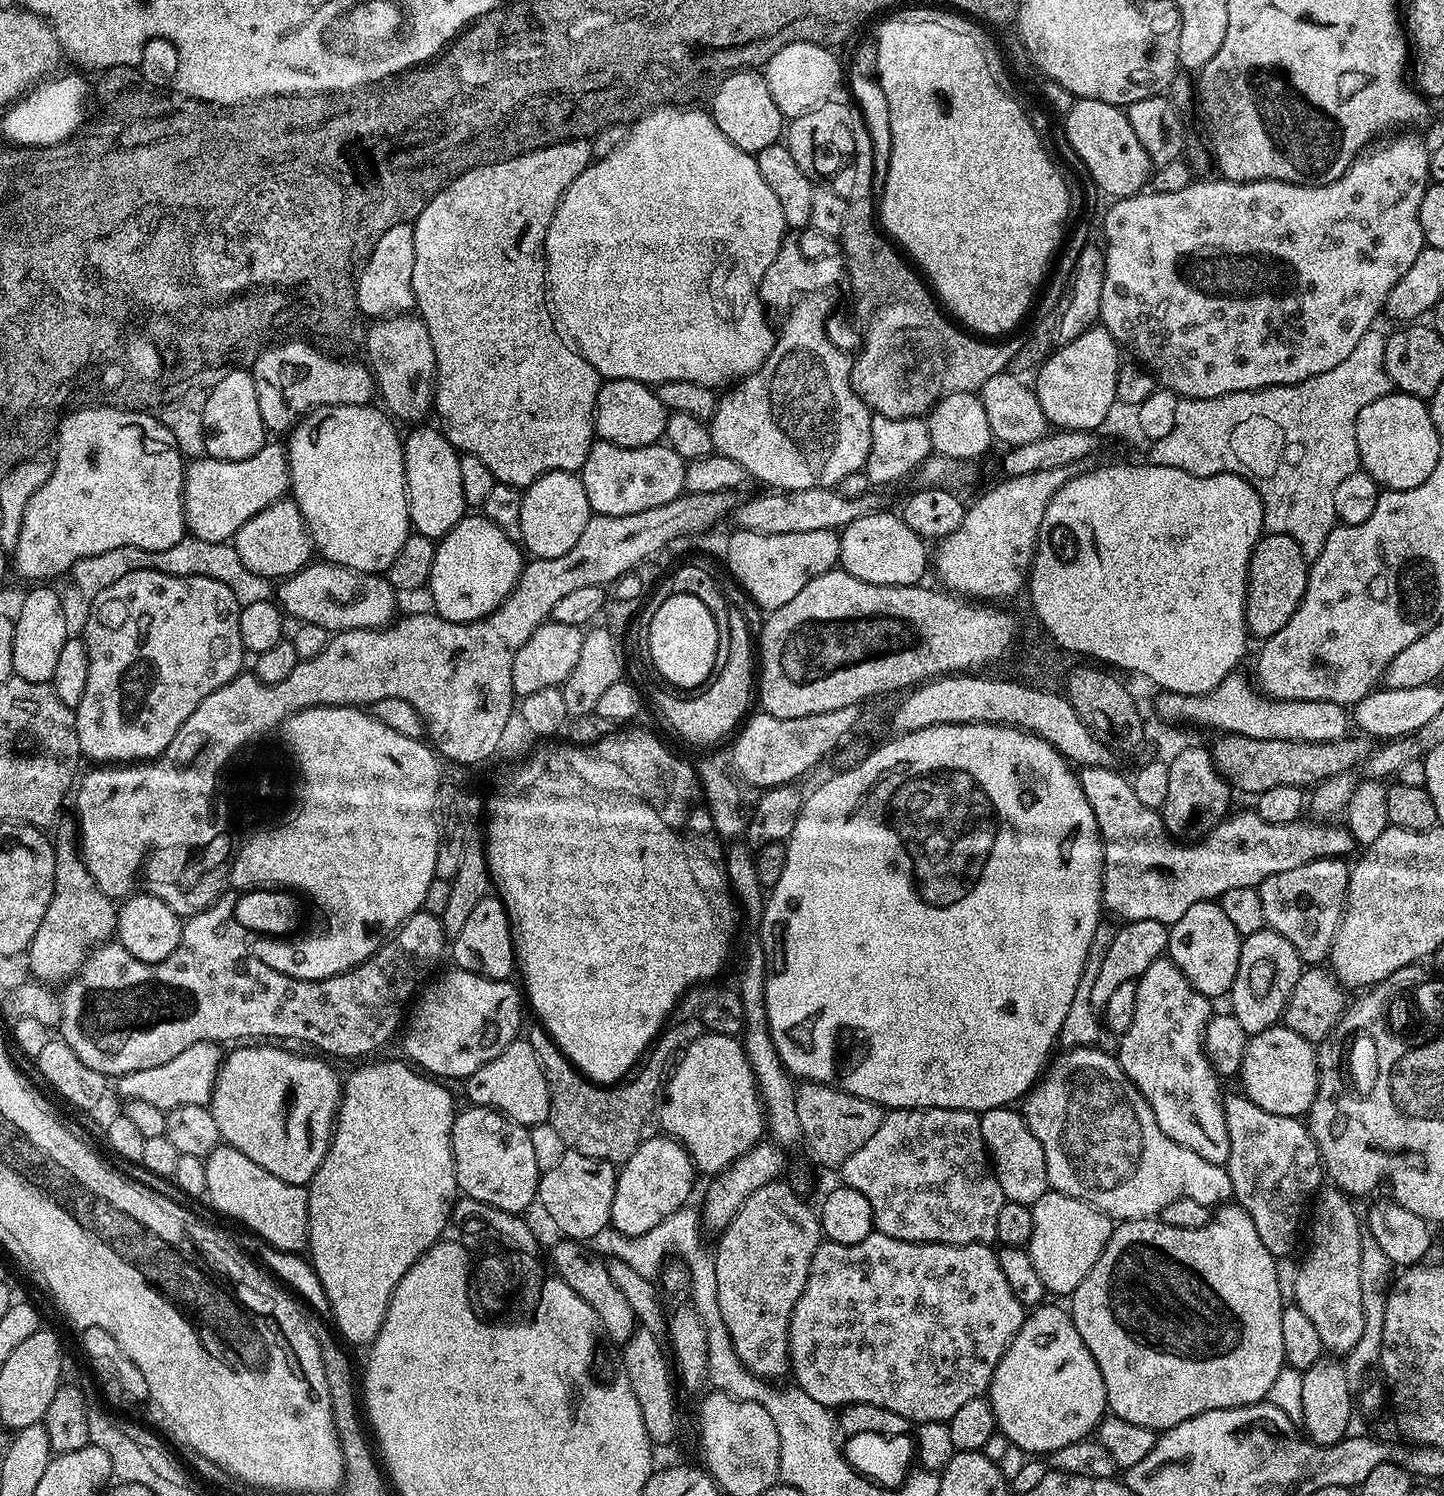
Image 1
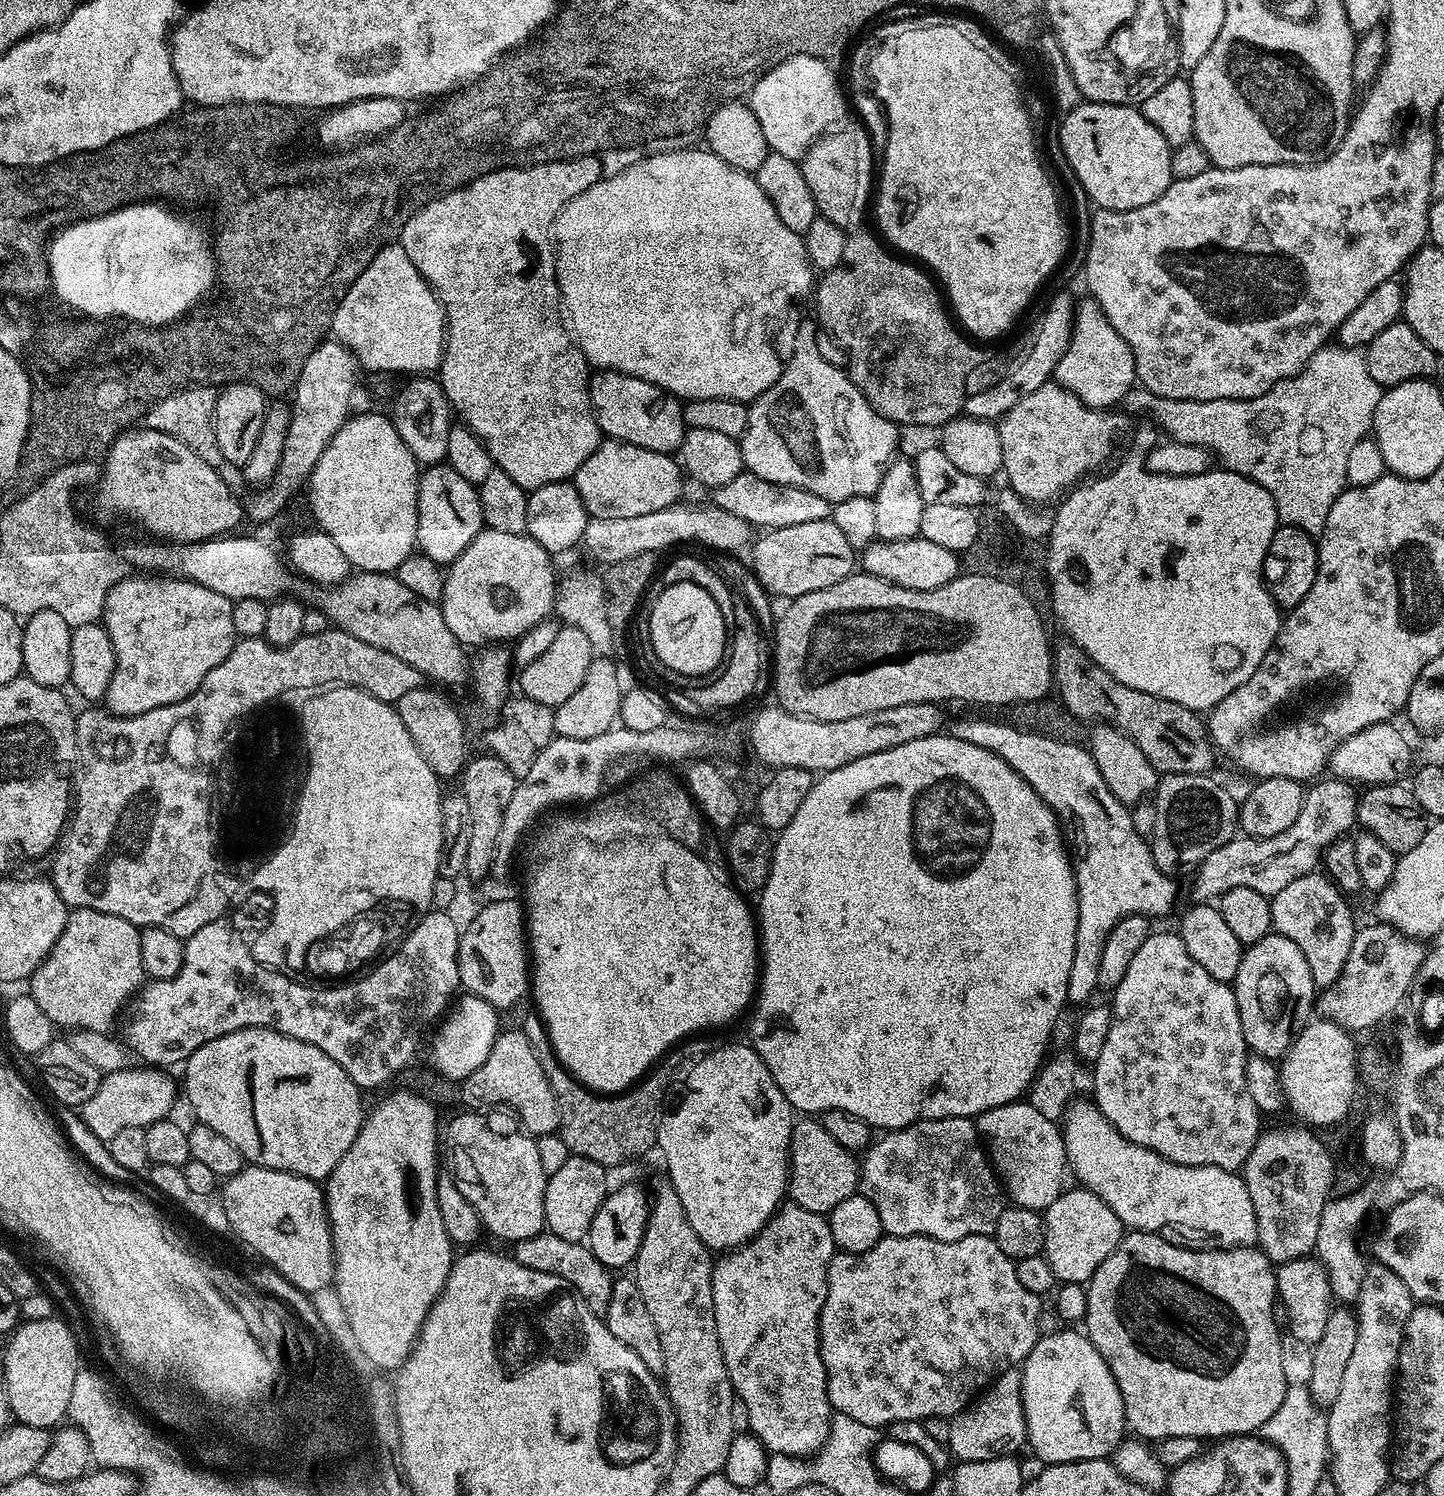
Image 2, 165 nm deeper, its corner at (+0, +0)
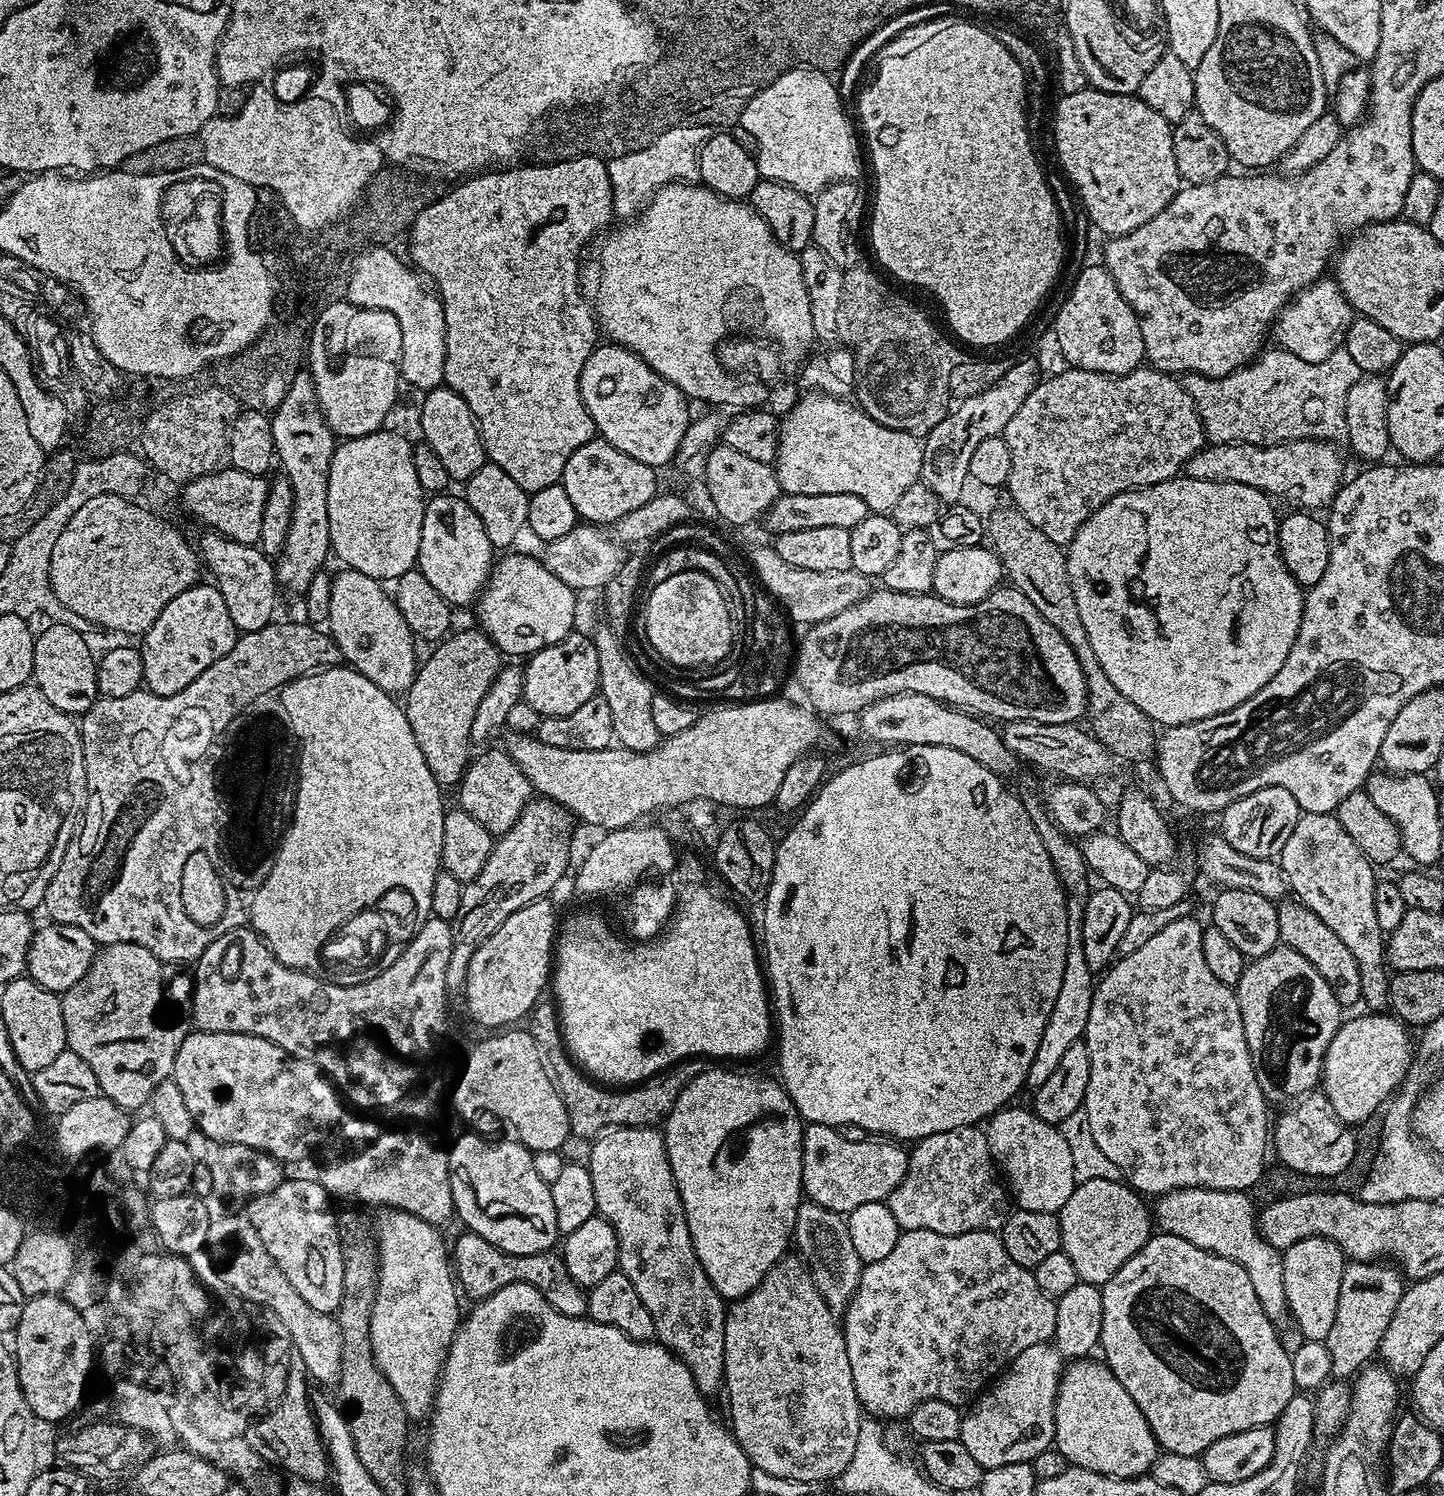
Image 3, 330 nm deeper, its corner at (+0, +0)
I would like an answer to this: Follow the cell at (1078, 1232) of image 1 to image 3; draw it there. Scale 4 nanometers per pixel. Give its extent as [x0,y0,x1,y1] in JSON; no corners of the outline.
[1058,1178,1154,1286]

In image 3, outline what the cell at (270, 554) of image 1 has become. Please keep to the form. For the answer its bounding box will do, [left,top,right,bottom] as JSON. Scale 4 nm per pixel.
[326,567,418,694]

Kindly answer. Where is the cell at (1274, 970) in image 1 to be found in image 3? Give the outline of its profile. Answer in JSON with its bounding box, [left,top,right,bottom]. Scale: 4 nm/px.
[1234,946,1342,1105]

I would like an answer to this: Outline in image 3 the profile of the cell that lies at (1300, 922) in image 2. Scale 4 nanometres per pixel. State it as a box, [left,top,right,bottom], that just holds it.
[1278,898,1362,1006]

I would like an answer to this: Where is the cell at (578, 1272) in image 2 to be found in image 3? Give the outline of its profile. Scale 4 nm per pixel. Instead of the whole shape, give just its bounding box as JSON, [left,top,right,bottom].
[454,1230,588,1316]

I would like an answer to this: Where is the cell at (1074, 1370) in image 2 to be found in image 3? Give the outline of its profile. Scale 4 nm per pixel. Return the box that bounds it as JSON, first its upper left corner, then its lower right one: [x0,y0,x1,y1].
[1054,1358,1158,1480]

